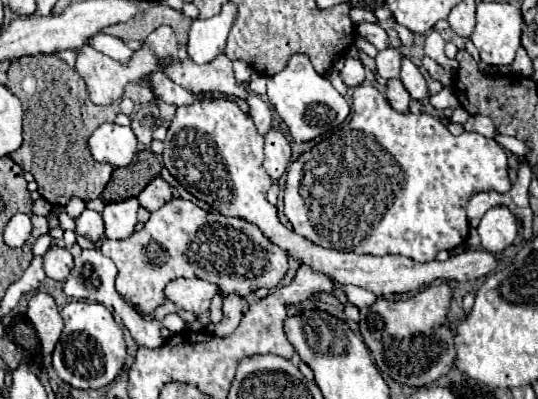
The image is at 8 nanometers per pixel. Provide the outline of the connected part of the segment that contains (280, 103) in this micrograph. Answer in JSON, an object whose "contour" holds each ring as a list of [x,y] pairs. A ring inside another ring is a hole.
{"contour":[[[294,55],[284,71],[266,77],[266,81],[268,99],[282,117],[282,121],[288,125],[288,131],[296,143],[304,143],[318,135],[328,133],[330,129],[342,125],[350,113],[350,105],[346,103],[346,99],[330,85],[326,77],[314,71],[306,55]]]}

